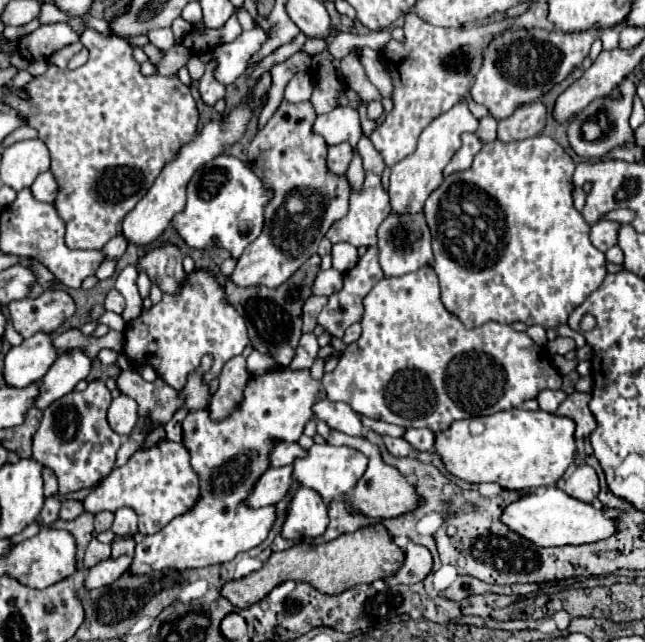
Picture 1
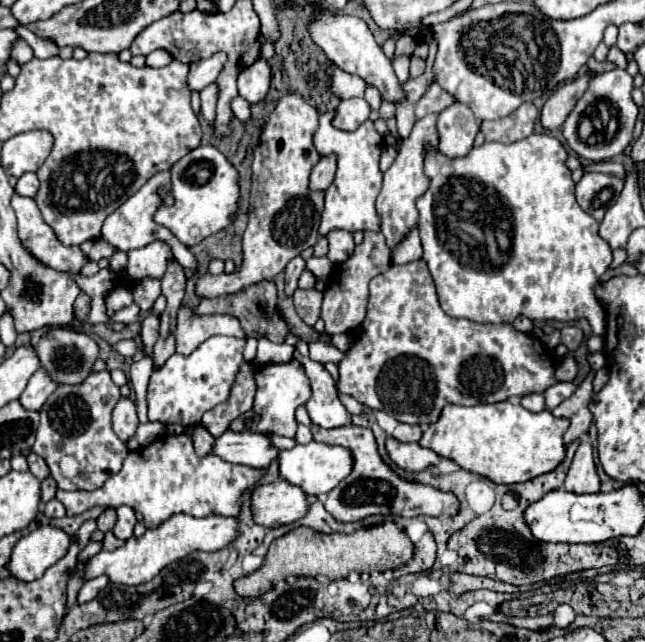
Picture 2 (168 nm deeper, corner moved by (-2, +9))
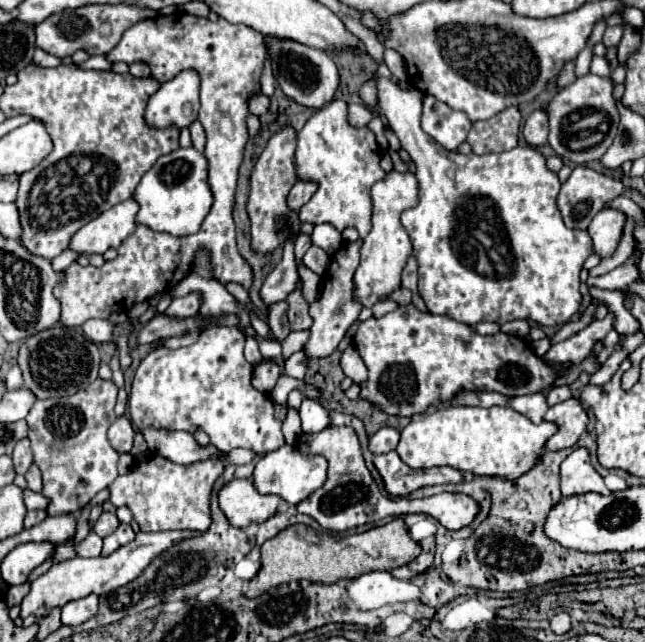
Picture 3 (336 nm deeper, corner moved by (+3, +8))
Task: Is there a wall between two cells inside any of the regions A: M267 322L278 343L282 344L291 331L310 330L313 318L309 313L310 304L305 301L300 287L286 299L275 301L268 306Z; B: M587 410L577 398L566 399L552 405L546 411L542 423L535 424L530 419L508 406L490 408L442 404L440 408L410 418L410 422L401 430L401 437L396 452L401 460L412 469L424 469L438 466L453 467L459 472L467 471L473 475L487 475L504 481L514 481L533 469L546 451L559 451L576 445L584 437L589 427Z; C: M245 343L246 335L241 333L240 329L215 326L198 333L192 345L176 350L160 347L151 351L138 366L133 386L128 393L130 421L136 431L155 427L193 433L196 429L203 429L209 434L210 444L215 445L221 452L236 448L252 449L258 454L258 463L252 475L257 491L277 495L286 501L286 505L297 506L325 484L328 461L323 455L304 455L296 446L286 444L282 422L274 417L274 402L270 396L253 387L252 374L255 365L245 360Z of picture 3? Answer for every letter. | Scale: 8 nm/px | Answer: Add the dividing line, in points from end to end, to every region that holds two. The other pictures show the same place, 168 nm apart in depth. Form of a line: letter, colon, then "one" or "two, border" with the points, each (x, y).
A: two, border (286, 299), (287, 322), (292, 330)
B: two, border (544, 420), (553, 422), (558, 427), (558, 430), (545, 443), (546, 449)
C: two, border (285, 444), (271, 450), (258, 457)

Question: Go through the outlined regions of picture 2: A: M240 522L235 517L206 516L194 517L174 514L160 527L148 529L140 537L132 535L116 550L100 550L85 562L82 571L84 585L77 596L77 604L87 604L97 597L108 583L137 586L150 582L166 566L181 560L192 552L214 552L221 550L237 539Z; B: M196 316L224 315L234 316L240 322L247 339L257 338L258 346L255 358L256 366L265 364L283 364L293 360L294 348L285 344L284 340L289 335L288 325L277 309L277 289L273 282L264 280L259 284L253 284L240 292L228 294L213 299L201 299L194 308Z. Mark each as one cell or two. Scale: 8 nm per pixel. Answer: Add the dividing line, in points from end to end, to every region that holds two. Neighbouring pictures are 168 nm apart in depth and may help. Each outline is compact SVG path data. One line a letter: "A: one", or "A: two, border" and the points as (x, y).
A: two, border (85, 581), (99, 575), (104, 575), (109, 582)
B: two, border (258, 339), (263, 336), (272, 341), (283, 343)

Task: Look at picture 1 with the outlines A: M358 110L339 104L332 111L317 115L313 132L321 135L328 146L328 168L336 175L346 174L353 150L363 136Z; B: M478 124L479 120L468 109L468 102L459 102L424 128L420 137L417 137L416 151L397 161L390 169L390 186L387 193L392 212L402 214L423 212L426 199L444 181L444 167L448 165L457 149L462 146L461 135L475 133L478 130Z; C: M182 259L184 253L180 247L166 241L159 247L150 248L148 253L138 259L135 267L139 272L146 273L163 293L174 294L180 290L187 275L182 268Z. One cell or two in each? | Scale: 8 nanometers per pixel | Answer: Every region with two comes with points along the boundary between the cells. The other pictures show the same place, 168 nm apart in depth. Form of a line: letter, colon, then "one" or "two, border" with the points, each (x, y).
A: two, border (329, 146), (346, 141), (353, 149)
B: one
C: one

